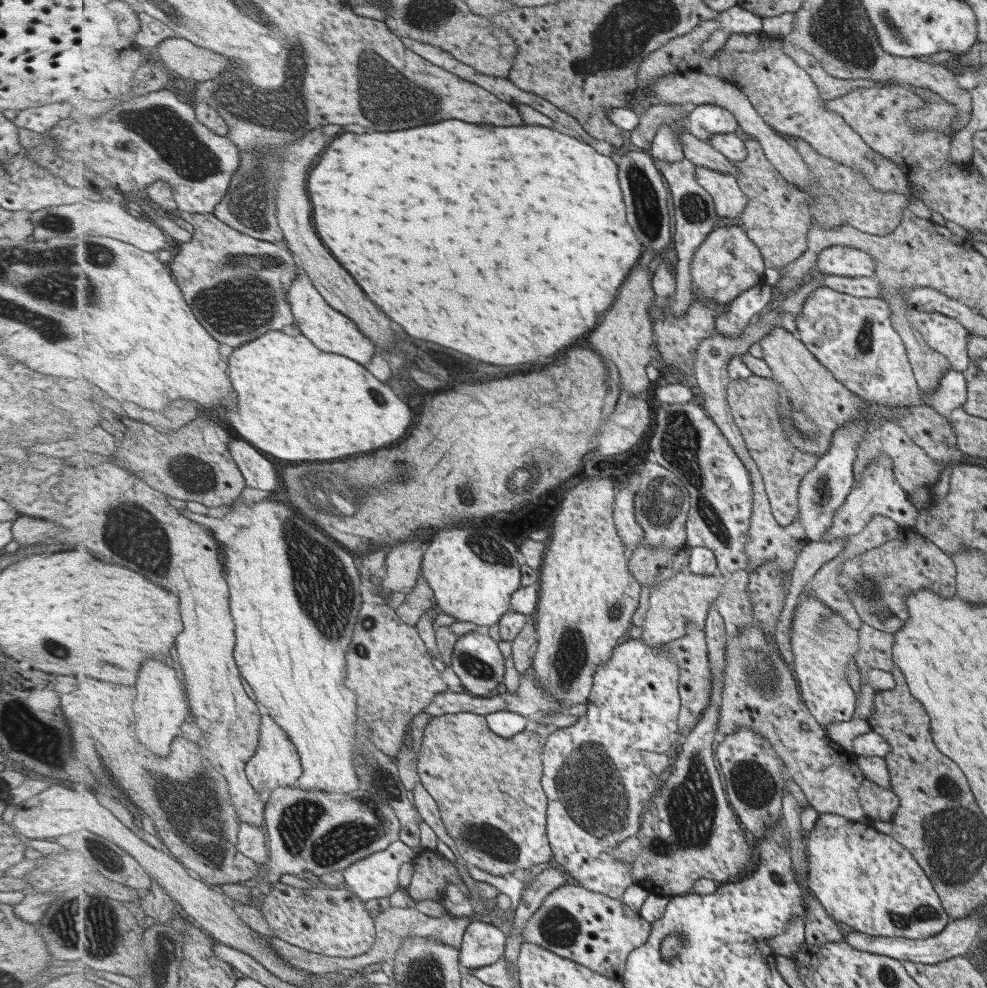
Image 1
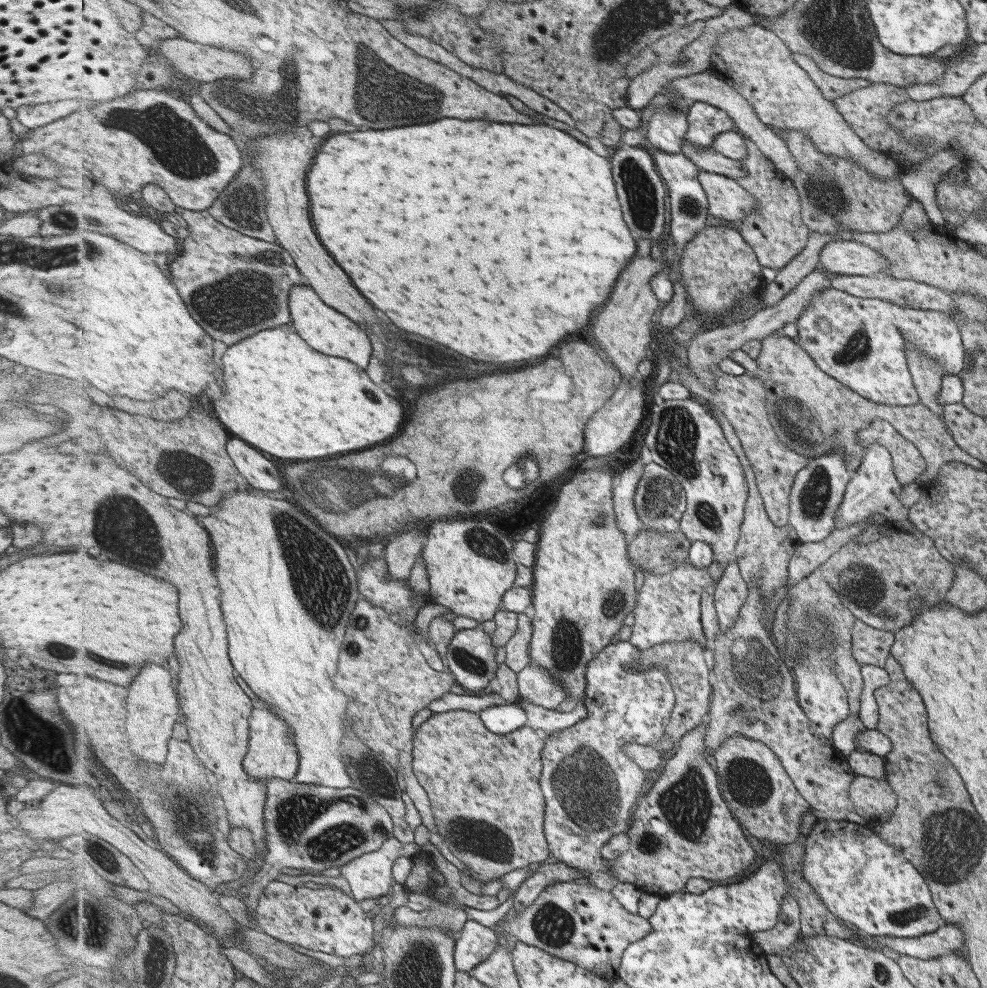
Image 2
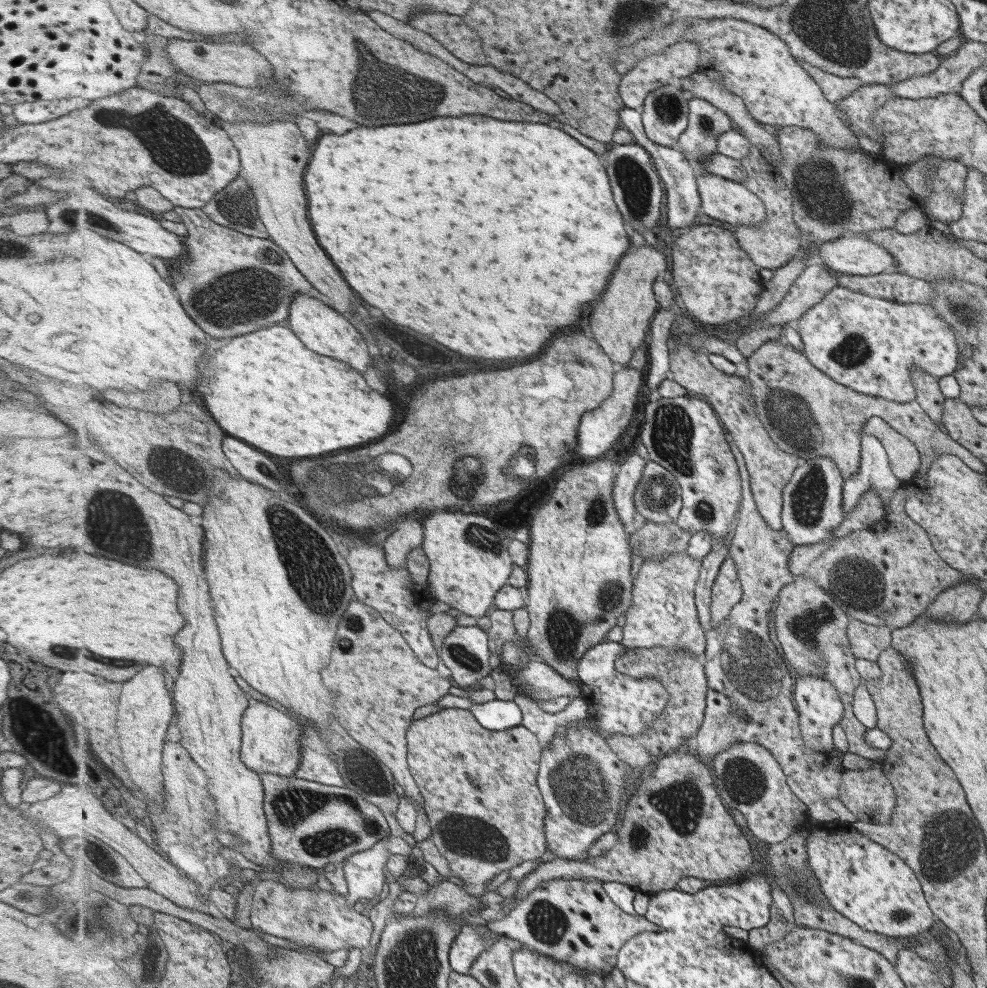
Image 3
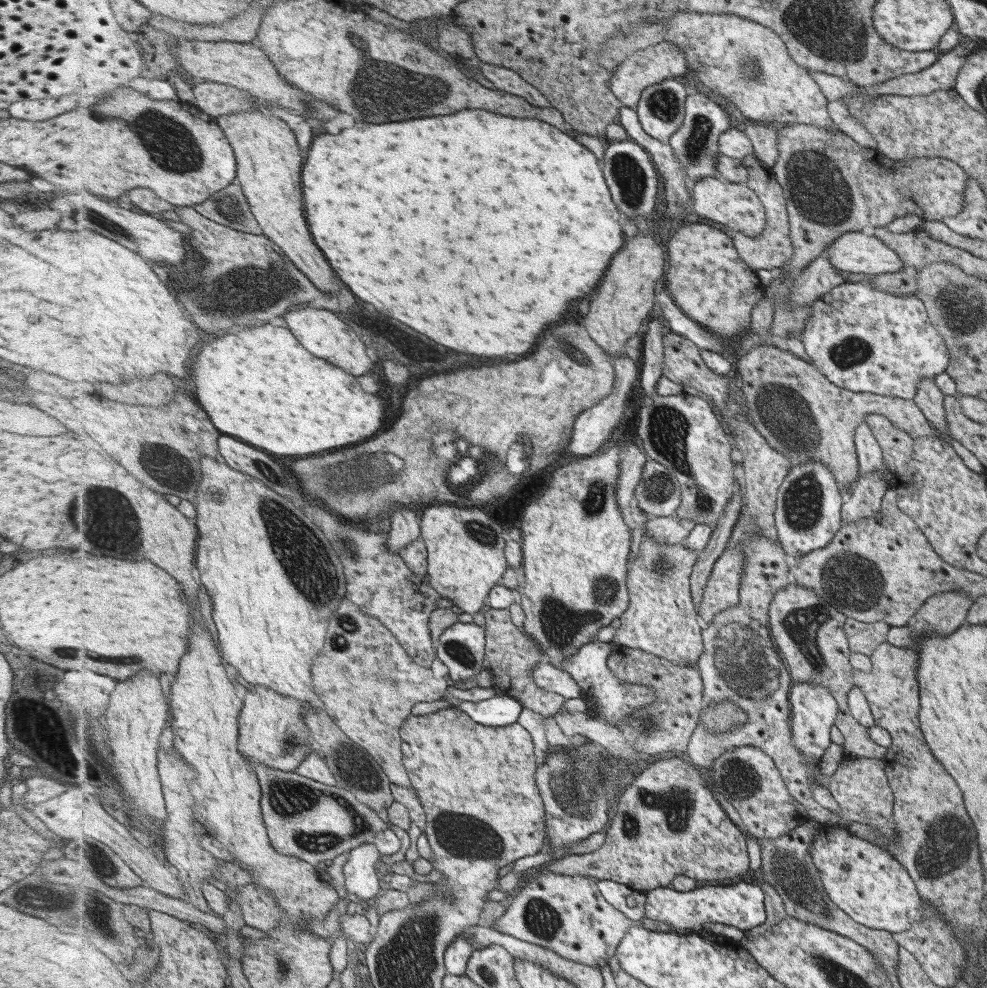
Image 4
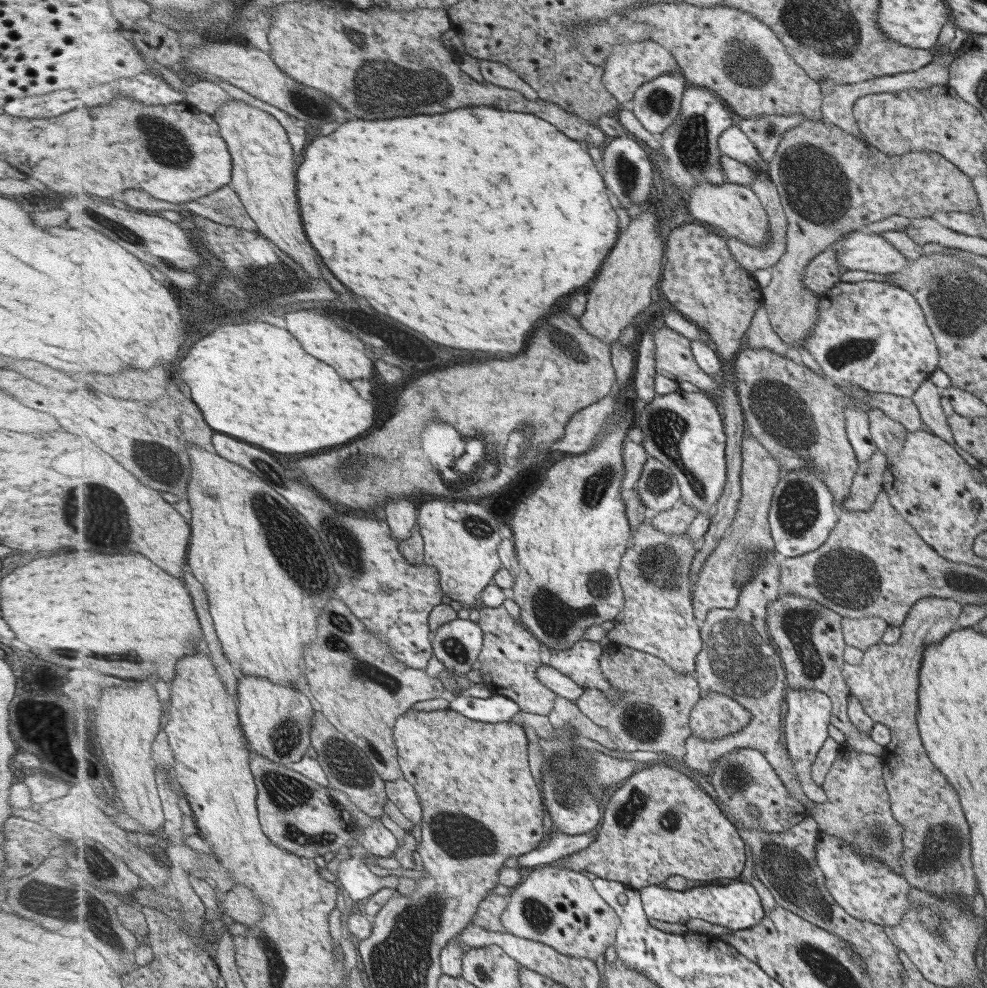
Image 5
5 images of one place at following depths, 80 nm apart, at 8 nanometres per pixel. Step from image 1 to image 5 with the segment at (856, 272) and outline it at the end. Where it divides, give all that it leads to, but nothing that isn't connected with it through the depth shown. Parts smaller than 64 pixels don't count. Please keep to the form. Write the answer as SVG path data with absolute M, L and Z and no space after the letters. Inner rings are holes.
M851 231L841 237L844 242L841 248L837 248L837 261L846 270L887 275L897 273L909 263L899 249L877 233Z

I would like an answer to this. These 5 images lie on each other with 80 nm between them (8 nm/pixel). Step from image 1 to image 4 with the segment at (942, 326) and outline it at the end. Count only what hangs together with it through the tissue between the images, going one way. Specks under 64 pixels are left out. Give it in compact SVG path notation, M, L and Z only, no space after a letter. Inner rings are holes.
M867 281L843 282L829 295L821 296L821 300L816 300L810 308L810 317L804 322L798 337L811 364L841 388L909 400L915 396L921 379L940 375L949 364L943 338L931 325L923 303L913 295L889 295L873 289Z

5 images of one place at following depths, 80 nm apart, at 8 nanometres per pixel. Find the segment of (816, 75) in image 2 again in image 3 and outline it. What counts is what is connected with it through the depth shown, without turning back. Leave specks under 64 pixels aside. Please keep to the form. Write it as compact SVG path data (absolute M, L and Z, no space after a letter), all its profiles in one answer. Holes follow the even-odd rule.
M799 62L799 64L816 81L823 90L824 96L834 103L844 99L847 95L851 95L853 91L856 91L862 85L861 80L857 80L857 77L840 77L814 65L804 62Z

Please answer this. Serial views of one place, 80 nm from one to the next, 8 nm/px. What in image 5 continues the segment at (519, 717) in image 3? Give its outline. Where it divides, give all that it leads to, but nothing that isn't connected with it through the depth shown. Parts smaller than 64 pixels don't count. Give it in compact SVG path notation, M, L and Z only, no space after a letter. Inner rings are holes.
M493 694L490 698L459 696L451 698L449 709L455 710L479 722L509 722L517 712L519 704L508 696Z

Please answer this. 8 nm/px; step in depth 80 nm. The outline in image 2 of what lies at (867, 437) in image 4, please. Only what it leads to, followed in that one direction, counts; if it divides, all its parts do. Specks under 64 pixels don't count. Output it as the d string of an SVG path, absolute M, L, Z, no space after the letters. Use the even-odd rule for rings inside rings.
M870 444L863 450L859 466L850 474L843 502L835 514L834 531L862 522L872 514L880 514L885 521L906 520L907 509L902 507L899 494L901 494L901 484L892 468L892 458L888 450L883 445Z

